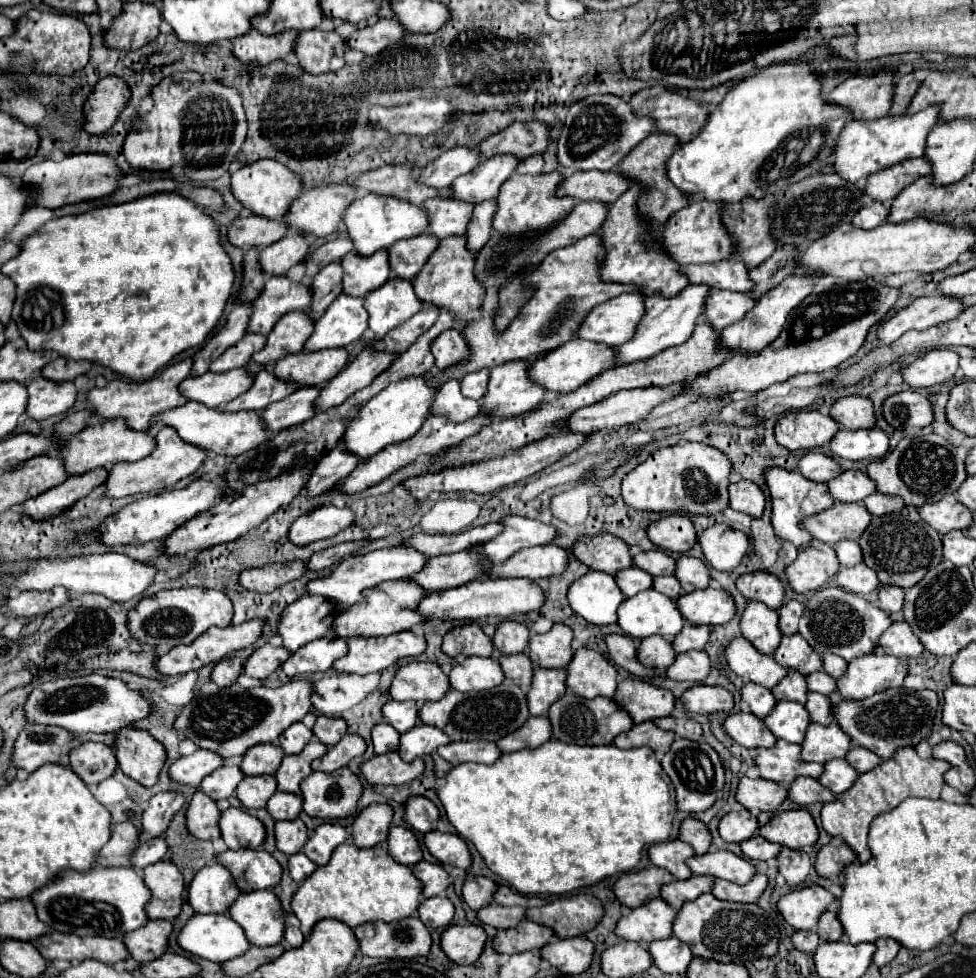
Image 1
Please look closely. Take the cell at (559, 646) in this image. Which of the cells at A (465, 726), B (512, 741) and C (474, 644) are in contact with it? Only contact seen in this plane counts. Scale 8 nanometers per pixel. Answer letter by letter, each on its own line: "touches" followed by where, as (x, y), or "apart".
A: apart
B: apart
C: apart

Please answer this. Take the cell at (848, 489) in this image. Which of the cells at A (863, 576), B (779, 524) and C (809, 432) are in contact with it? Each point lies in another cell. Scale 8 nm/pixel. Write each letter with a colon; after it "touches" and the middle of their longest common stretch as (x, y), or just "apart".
A: apart
B: touches (830, 492)
C: apart

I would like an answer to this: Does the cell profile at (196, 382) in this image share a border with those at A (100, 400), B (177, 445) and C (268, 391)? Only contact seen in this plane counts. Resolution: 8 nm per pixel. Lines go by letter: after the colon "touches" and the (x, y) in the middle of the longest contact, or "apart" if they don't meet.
A: touches (180, 391)
B: apart
C: touches (240, 394)

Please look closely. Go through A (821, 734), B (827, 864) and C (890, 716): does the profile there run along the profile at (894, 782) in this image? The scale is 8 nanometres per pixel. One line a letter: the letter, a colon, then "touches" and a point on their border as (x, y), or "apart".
A: apart
B: touches (851, 849)
C: touches (895, 749)

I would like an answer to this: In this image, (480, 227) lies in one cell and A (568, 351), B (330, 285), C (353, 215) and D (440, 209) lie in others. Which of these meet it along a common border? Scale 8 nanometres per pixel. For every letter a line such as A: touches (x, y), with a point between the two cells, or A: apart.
A: apart
B: apart
C: apart
D: touches (469, 220)

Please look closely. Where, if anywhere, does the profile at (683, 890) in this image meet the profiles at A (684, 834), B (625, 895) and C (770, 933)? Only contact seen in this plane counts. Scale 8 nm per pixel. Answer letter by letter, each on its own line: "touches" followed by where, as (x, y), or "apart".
A: apart
B: touches (663, 885)
C: touches (692, 900)

